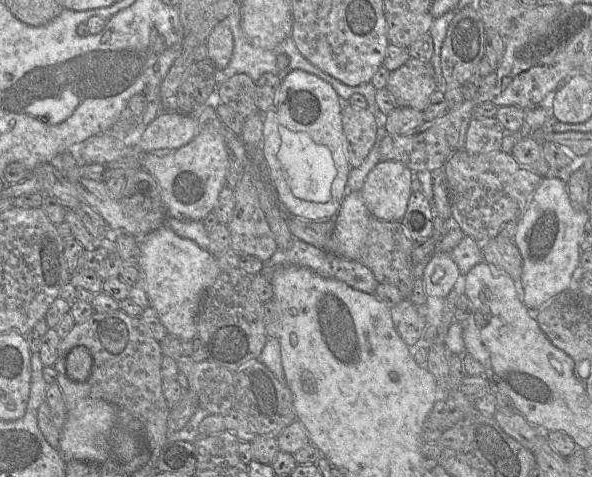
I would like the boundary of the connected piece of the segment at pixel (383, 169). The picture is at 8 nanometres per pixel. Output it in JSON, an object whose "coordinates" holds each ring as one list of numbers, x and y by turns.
{"coordinates":[[380,161,368,174,361,194,370,214,381,221,400,222,412,193,414,173,398,161]]}

